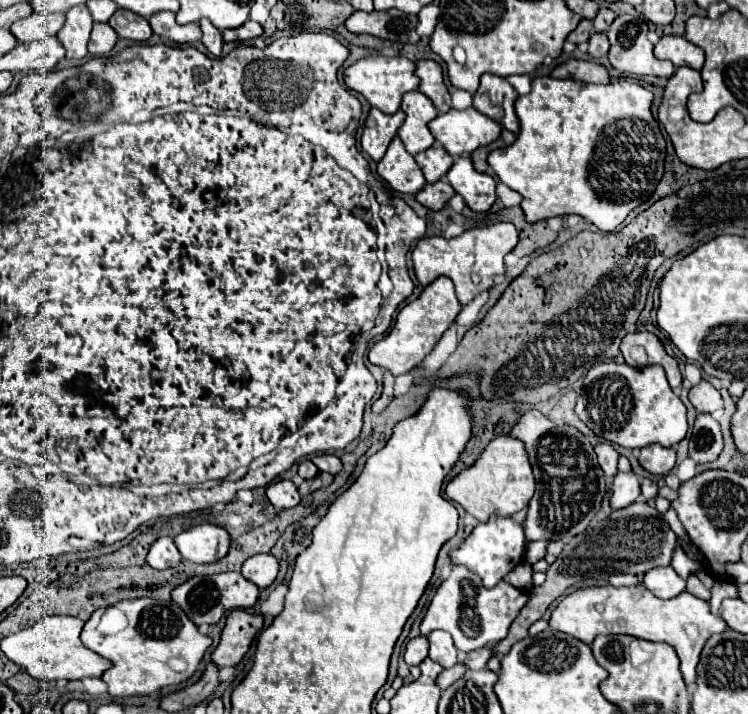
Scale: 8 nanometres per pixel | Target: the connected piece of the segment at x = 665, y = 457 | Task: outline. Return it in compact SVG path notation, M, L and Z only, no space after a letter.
M649 444L645 448L641 448L637 452L639 464L651 472L651 474L659 474L659 476L667 476L673 468L675 468L675 450L673 448L665 448L661 444Z

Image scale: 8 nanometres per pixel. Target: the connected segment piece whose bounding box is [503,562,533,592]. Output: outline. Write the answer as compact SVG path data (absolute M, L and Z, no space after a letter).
M523 562L523 564L519 564L515 570L511 570L503 580L505 580L507 584L511 584L511 586L517 586L517 588L529 592L529 590L531 590L531 574L533 574L531 564Z

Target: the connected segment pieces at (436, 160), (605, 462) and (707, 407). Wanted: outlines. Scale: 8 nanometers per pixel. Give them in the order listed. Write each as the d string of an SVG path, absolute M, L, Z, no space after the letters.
M437 142L431 148L419 152L415 156L415 160L417 160L419 168L423 170L423 176L427 178L427 182L437 182L437 180L445 178L447 170L453 166L453 158L447 154L447 150L441 150L441 146L437 146Z
M597 442L595 444L595 454L599 458L599 466L603 468L605 476L613 478L617 474L617 458L619 458L617 450L613 448L613 444L609 444L609 442Z
M701 380L697 386L693 386L689 390L689 400L691 400L691 404L695 406L697 412L711 412L713 414L717 410L723 410L721 394L707 380Z

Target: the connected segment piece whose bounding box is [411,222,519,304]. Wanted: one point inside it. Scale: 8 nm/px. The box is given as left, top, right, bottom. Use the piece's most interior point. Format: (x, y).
(480, 251)

